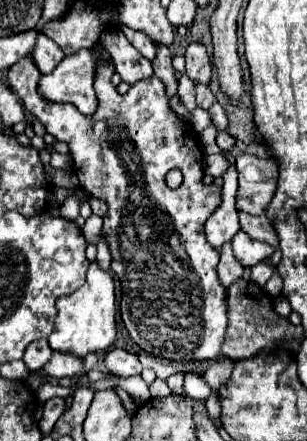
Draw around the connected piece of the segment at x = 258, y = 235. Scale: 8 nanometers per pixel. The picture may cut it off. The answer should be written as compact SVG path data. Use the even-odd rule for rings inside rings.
M239 213L239 221L241 221L241 231L247 233L253 239L265 241L269 245L273 245L274 251L277 251L277 261L281 261L282 253L279 248L279 241L273 225L267 221L267 217L253 217L253 215L241 215Z

